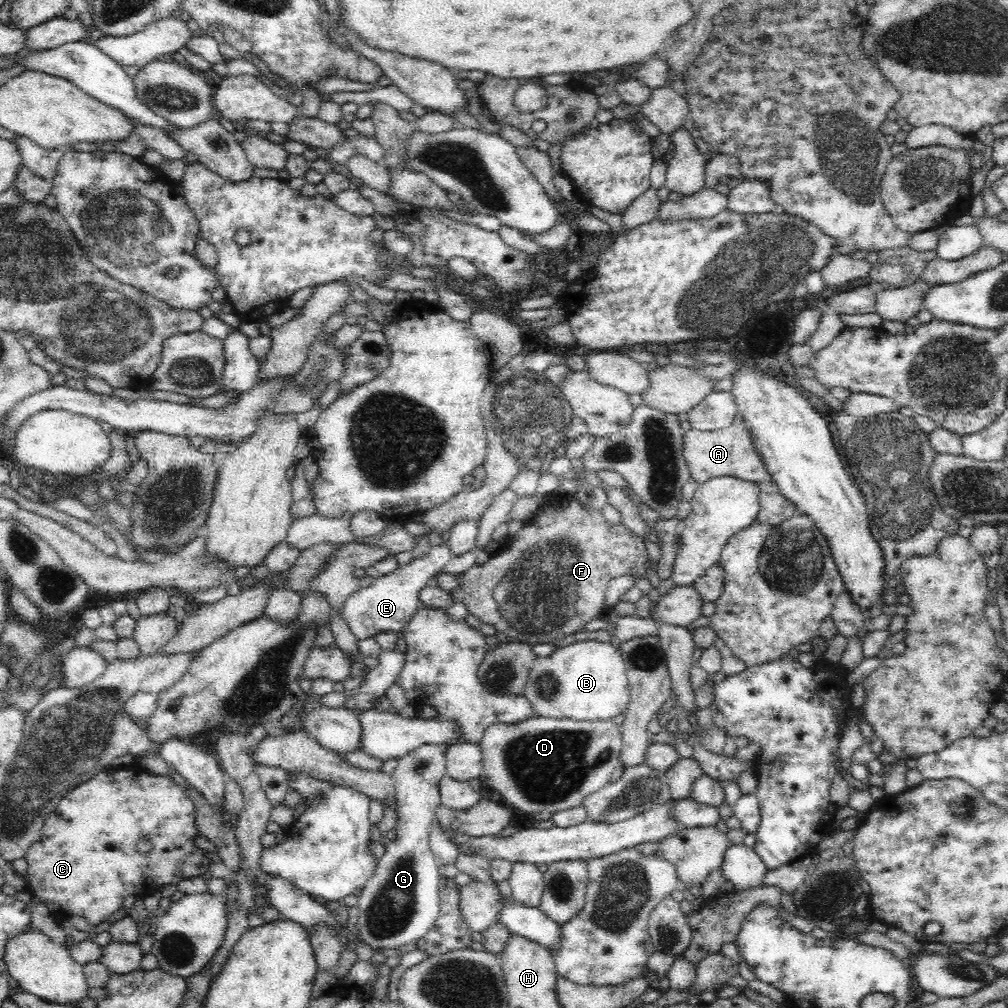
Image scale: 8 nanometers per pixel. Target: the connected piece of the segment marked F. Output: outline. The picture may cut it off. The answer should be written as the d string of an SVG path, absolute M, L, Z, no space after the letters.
M574 496L554 497L546 501L532 514L525 527L505 542L507 545L490 555L487 562L476 563L465 571L453 574L458 588L448 593L453 603L464 604L467 612L480 623L493 626L512 641L530 646L542 643L554 646L564 636L584 630L584 625L590 620L604 616L608 610L604 601L610 580L625 574L647 576L644 564L649 556L643 537L634 534L622 523L611 526L600 511L586 507Z

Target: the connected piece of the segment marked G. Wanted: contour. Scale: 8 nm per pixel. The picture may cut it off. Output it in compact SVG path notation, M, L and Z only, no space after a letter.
M423 744L398 759L397 767L392 772L393 790L396 799L397 821L395 838L385 845L385 853L378 859L376 872L363 886L357 900L359 916L355 926L358 936L374 952L387 948L400 948L405 944L417 941L435 926L440 906L440 870L439 863L431 852L429 836L430 826L435 821L436 809L442 805L439 791L440 781L447 774L444 745Z

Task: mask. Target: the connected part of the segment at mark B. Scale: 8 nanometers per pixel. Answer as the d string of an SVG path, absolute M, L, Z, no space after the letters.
M588 640L555 650L546 658L538 657L529 671L523 695L528 699L532 711L538 717L552 720L610 722L619 714L626 714L631 694L625 665L619 649L614 648L608 642Z

